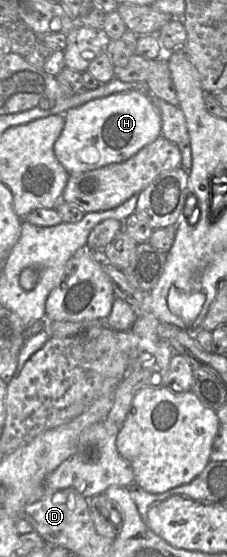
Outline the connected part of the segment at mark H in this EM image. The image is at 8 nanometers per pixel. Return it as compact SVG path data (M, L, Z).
M127 91L90 100L65 112L64 127L54 143L54 154L68 174L94 170L123 162L161 135L161 116L152 99L143 91Z

